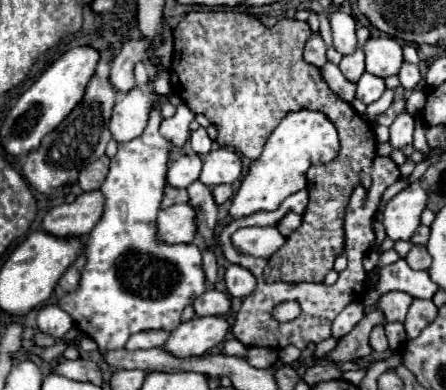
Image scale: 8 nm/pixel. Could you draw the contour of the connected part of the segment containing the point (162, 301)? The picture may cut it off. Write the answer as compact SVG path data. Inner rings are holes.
M154 63L152 69L154 69L154 79L150 89L158 99L150 109L148 125L140 137L128 143L118 143L118 153L110 163L110 173L104 185L100 187L100 191L106 197L104 215L86 239L86 267L82 271L80 287L74 293L66 293L58 303L74 319L76 327L84 331L88 337L92 337L102 351L122 349L130 335L146 329L174 331L180 325L182 309L186 305L192 305L194 299L198 299L208 289L206 275L202 269L202 253L194 243L166 245L164 241L158 241L156 217L164 197L166 173L170 167L170 161L168 161L170 141L166 141L160 133L160 123L162 123L160 109L164 101L172 97L172 87L170 87L168 69L162 63Z

